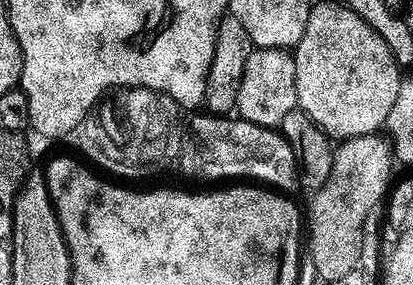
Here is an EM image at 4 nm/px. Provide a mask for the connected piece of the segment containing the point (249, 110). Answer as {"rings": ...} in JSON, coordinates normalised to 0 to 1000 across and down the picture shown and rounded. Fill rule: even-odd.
{"rings":[[[671,168],[610,172],[603,211],[593,211],[593,267],[584,267],[584,309],[574,309],[569,386],[576,411],[625,442],[683,446],[690,407],[719,382],[719,239],[714,235],[712,186]]]}

